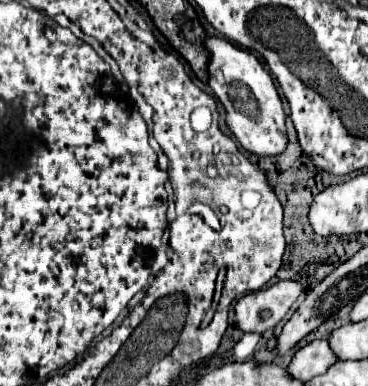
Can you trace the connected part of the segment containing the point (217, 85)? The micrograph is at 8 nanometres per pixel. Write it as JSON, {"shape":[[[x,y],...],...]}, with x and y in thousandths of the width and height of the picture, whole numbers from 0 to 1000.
{"shape":[[[560,93],[554,124],[565,135],[565,223],[609,269],[620,290],[620,332],[647,358],[652,378],[701,404],[755,404],[761,394],[772,394],[783,358],[766,259],[750,238],[745,207],[701,161],[701,150],[685,135],[636,119],[603,93]]]}

